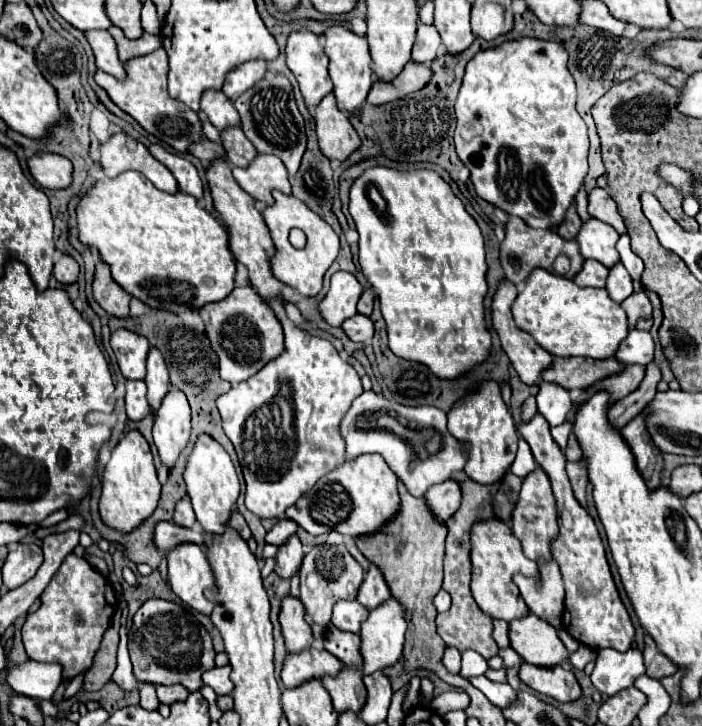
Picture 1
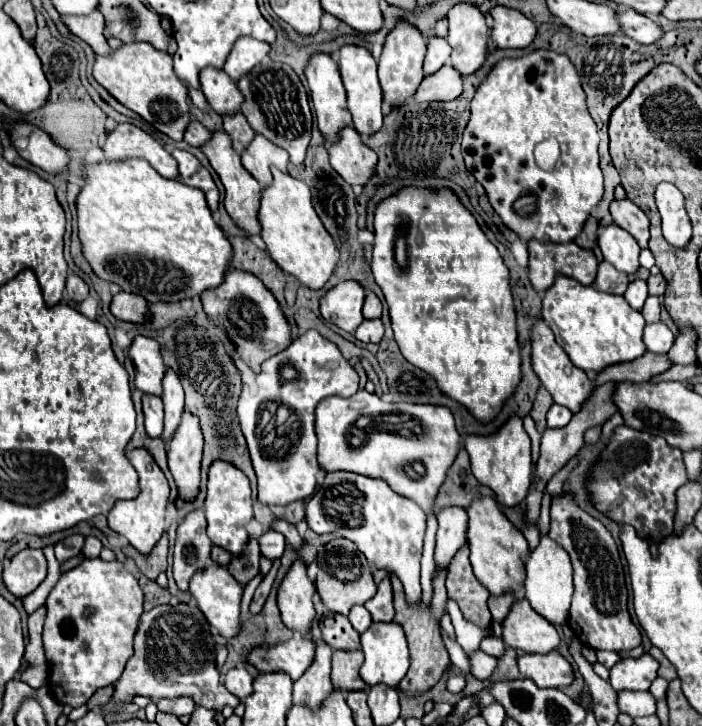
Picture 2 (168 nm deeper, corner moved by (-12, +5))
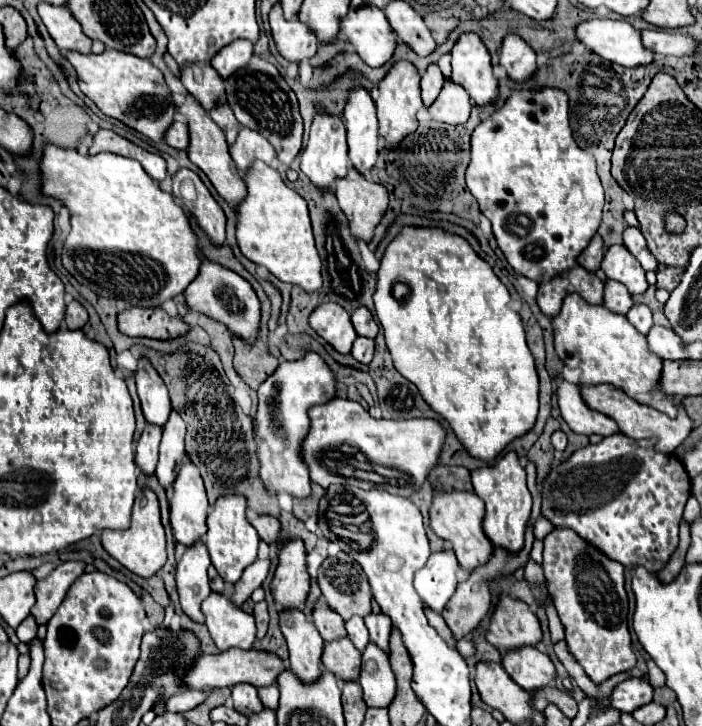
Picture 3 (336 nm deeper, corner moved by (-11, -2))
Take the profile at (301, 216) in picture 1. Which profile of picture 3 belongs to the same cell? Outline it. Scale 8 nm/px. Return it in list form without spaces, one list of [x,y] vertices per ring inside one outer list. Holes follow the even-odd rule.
[[[255,162],[243,180],[249,192],[237,206],[237,244],[241,252],[251,262],[265,266],[281,282],[297,284],[305,292],[317,292],[323,286],[323,276],[307,202],[283,182],[275,168],[263,162]]]

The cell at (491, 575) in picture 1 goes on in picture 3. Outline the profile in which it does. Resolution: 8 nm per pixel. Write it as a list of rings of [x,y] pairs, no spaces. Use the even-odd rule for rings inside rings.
[[[451,492],[451,494],[437,494],[433,496],[433,504],[431,504],[431,510],[429,510],[429,516],[431,516],[431,528],[433,532],[451,542],[453,550],[455,550],[455,556],[459,560],[459,566],[467,572],[473,572],[475,568],[483,566],[495,546],[489,542],[489,538],[485,536],[483,532],[483,518],[485,518],[485,504],[483,500],[477,496],[477,494],[471,494],[471,492]]]

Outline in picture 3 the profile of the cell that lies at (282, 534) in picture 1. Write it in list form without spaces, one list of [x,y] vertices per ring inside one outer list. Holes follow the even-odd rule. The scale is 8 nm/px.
[[[257,558],[251,566],[247,566],[247,570],[239,578],[239,582],[235,582],[235,592],[231,596],[231,600],[237,606],[241,606],[251,596],[251,592],[263,584],[263,580],[269,574],[269,566],[271,566],[271,562],[269,560],[261,560],[261,558]]]

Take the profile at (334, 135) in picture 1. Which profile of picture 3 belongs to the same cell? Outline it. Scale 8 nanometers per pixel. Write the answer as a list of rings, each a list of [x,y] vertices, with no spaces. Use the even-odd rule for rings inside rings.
[[[351,166],[347,170],[347,178],[339,178],[339,182],[335,182],[335,194],[351,224],[353,236],[369,242],[375,226],[387,210],[387,188],[371,182]]]

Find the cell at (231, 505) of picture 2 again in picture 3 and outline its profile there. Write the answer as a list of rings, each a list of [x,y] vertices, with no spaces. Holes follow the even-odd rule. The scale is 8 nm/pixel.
[[[243,494],[241,496],[219,496],[213,506],[213,512],[207,516],[207,534],[203,542],[209,550],[213,566],[217,568],[219,576],[225,582],[237,582],[243,574],[243,568],[249,566],[257,558],[259,536],[257,536],[257,530],[249,524],[245,510],[247,510],[247,498],[243,498]]]

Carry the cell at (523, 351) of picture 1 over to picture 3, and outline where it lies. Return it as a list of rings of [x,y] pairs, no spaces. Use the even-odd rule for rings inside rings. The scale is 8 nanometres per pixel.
[[[557,374],[553,378],[553,384],[557,386],[557,402],[559,402],[561,416],[573,432],[587,434],[587,436],[591,434],[611,436],[619,432],[617,424],[611,418],[607,418],[597,410],[591,410],[587,402],[583,402],[581,390],[577,384],[567,382],[563,374]]]

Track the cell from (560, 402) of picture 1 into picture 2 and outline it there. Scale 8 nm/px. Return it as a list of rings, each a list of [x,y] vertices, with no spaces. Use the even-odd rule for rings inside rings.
[[[552,405],[548,411],[548,427],[554,427],[554,429],[564,427],[570,423],[570,419],[572,419],[572,413],[560,405]]]

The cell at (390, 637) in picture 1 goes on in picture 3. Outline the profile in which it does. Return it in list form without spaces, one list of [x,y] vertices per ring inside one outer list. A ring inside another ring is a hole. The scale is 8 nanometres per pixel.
[[[369,642],[363,650],[359,684],[363,688],[363,700],[367,706],[389,706],[395,696],[395,674],[389,664],[389,654],[385,650],[379,650],[375,642]]]

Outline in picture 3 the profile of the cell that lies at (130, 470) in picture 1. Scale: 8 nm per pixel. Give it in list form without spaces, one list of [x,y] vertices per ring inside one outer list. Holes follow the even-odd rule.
[[[149,488],[139,490],[139,496],[133,506],[133,516],[131,516],[131,526],[125,530],[103,530],[101,534],[103,548],[117,558],[127,570],[135,572],[137,576],[149,578],[161,570],[161,566],[167,560],[165,552],[165,528],[161,524],[161,512],[159,512],[159,500],[157,494]]]

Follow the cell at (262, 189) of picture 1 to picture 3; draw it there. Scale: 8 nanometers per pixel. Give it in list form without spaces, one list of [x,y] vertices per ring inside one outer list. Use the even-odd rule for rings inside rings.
[[[241,128],[237,142],[233,146],[229,146],[229,152],[231,152],[231,158],[235,160],[239,172],[243,172],[243,174],[257,160],[267,162],[267,164],[275,162],[275,150],[271,150],[271,144],[261,134],[255,134],[247,128]]]

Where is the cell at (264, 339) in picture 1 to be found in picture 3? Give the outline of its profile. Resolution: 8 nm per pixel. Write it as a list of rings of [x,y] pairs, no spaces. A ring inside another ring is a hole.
[[[203,260],[199,276],[185,290],[185,298],[187,298],[187,304],[191,310],[225,324],[229,328],[229,332],[239,336],[241,340],[245,340],[249,344],[253,344],[257,340],[259,328],[261,328],[261,302],[259,302],[255,290],[251,288],[251,284],[237,272],[223,268],[215,262]]]

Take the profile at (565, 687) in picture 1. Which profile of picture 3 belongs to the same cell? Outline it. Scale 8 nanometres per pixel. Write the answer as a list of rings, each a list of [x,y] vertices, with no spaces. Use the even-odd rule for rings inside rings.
[[[533,646],[511,650],[503,656],[503,668],[525,690],[535,692],[557,680],[551,658]]]

